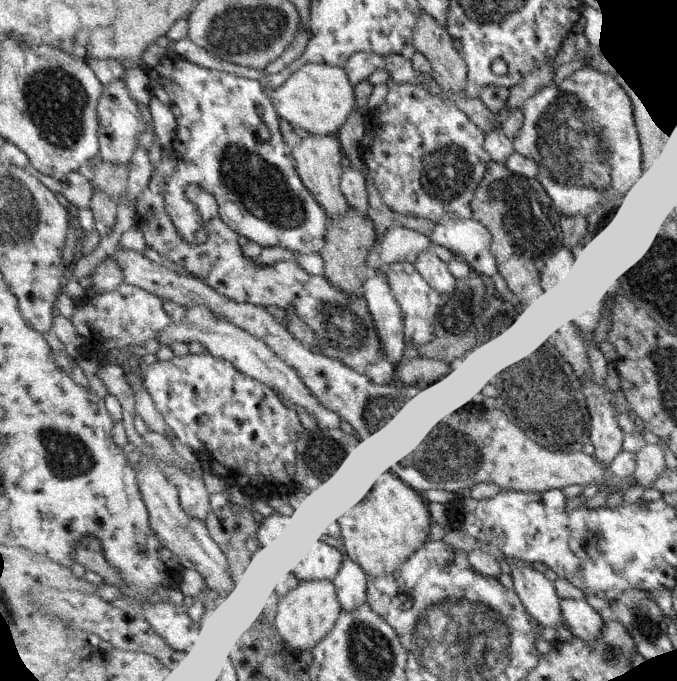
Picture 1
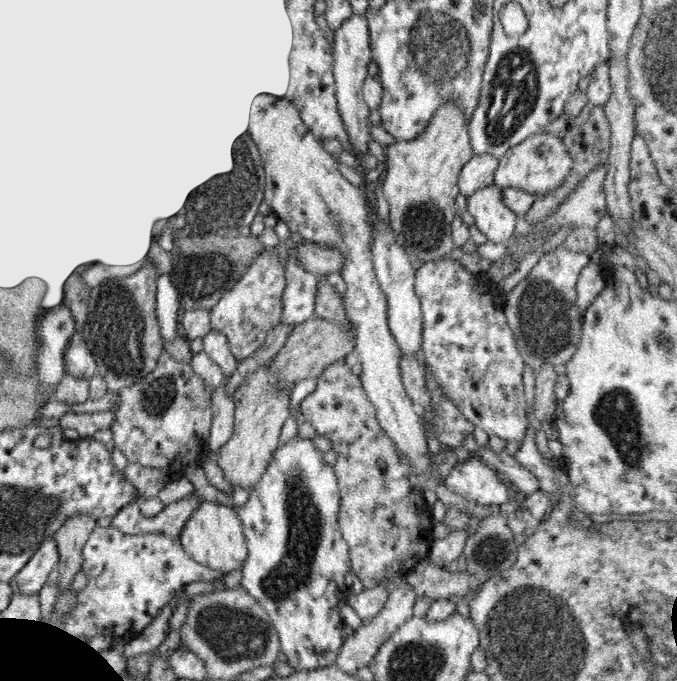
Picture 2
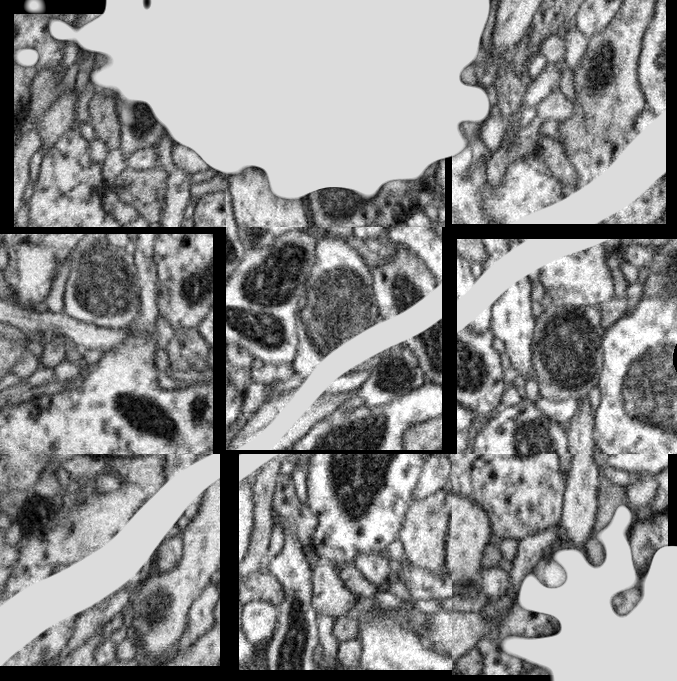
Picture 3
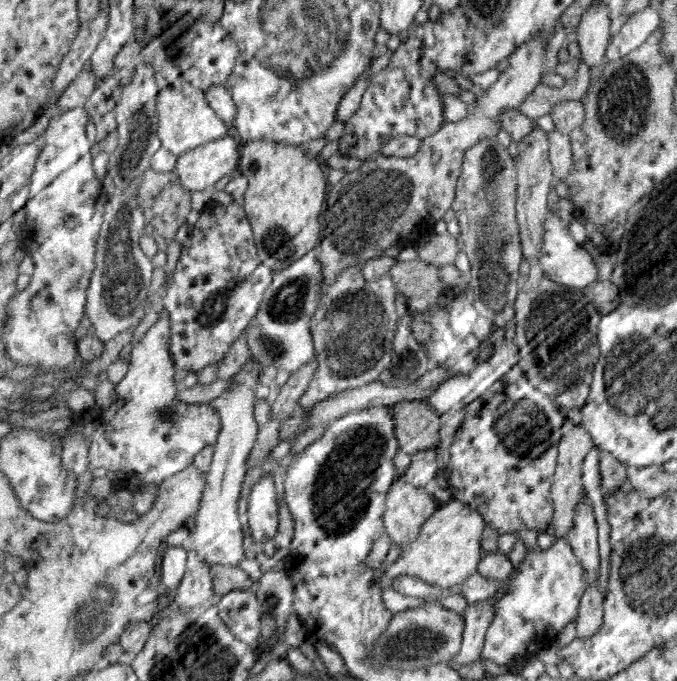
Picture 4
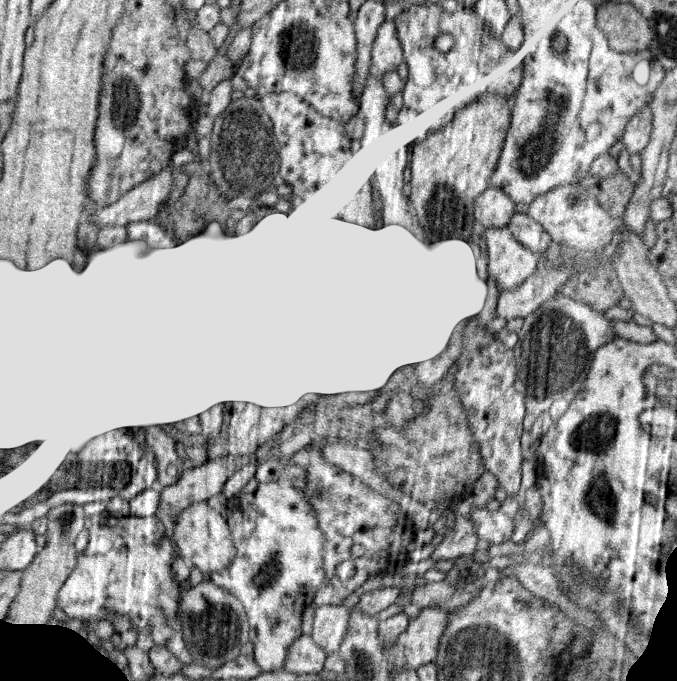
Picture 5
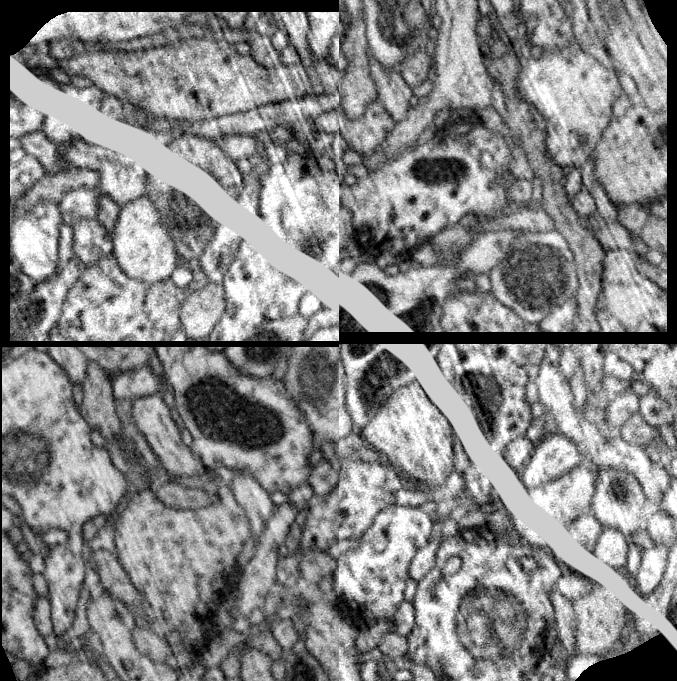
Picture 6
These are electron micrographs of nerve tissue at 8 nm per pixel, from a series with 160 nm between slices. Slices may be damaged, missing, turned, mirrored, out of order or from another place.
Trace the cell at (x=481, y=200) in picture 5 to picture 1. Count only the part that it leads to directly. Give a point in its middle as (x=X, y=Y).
(x=350, y=584)

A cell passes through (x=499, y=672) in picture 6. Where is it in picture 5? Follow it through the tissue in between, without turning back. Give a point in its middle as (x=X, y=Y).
(x=437, y=80)

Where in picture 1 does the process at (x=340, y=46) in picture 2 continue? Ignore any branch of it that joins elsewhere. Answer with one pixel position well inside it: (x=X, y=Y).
(x=541, y=602)

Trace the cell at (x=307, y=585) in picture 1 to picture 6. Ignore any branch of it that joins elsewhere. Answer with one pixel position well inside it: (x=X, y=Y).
(x=555, y=504)

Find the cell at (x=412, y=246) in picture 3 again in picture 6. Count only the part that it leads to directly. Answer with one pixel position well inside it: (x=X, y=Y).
(x=255, y=500)

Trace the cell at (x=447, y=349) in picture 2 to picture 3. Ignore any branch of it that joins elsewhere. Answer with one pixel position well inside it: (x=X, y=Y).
(x=194, y=256)

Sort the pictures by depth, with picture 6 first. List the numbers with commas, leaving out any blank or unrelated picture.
6, 3, 4, 1, 2, 5

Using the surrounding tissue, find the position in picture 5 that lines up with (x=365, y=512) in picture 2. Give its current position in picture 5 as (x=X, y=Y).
(x=352, y=529)

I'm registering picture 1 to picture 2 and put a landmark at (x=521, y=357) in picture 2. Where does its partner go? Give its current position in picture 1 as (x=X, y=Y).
(x=171, y=429)

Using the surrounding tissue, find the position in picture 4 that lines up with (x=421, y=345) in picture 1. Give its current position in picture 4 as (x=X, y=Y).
(x=413, y=286)

